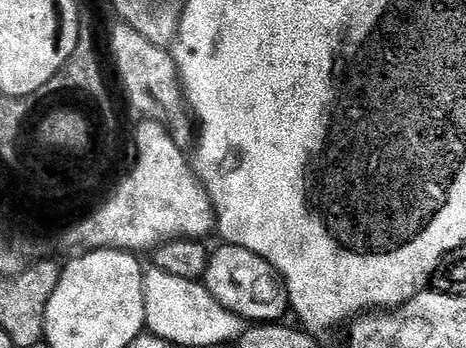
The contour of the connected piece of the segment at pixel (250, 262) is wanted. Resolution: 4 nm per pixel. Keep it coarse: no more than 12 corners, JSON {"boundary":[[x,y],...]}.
{"boundary":[[243,246],[209,255],[206,291],[254,324],[287,313],[286,284]]}

